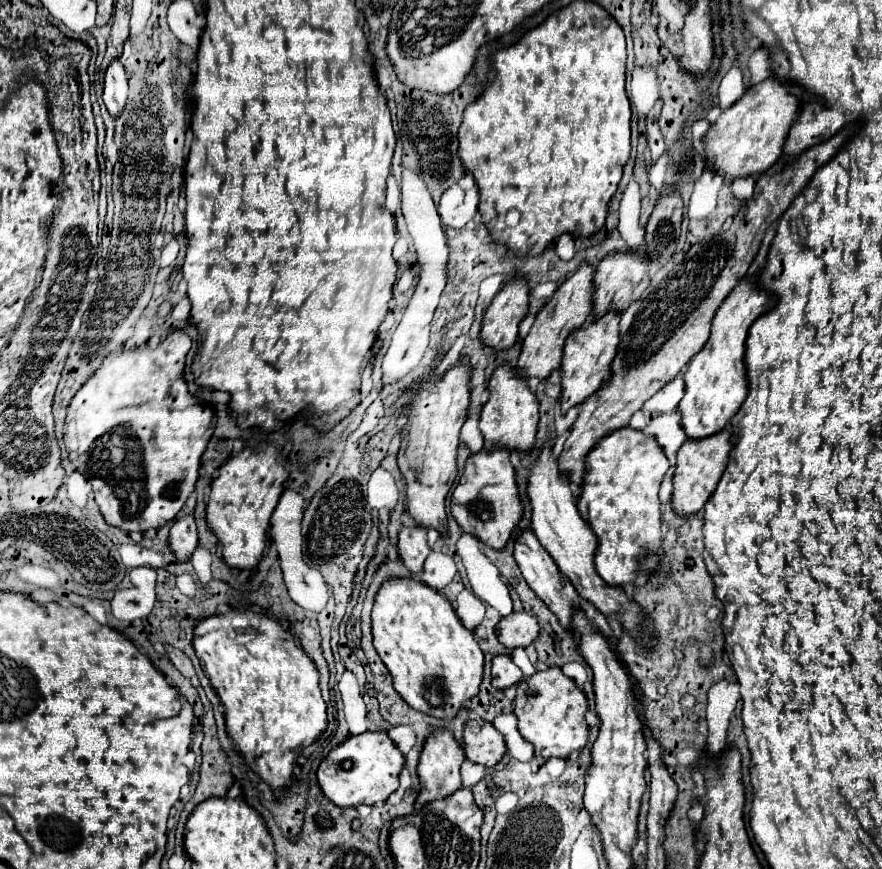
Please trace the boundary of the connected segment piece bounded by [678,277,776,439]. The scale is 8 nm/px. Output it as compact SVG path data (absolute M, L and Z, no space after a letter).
M744 277L730 293L730 297L722 303L722 309L718 309L712 321L712 335L708 343L698 355L692 357L690 365L684 371L686 393L678 409L682 415L680 425L686 433L686 439L704 439L722 431L742 407L742 401L746 399L748 393L748 377L744 365L748 329L760 315L774 307L776 303L774 299L776 297L760 289L756 281Z

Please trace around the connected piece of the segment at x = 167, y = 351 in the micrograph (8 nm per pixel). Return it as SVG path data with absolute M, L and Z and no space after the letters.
M172 331L156 349L144 347L112 353L70 401L64 425L70 461L92 483L104 521L124 533L146 533L176 519L198 481L200 457L214 433L214 415L210 407L196 407L198 399L188 393L184 359L190 345L192 341L184 331Z

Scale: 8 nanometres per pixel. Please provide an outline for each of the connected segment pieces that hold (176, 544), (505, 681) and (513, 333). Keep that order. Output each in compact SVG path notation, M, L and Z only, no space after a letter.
M188 515L184 519L176 519L172 523L168 545L180 563L184 563L192 557L192 553L198 545L198 533L196 533L196 523L194 523L192 515Z
M498 655L494 657L492 663L492 685L496 689L508 689L516 685L522 679L520 667L514 665L514 661L508 655Z
M512 281L494 297L480 331L484 347L504 351L516 343L518 325L528 315L528 293L524 281Z

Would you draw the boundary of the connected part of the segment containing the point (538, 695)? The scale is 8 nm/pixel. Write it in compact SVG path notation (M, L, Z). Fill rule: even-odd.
M548 667L544 671L534 673L528 679L522 679L516 685L516 701L514 701L514 715L518 717L518 731L526 741L530 741L540 757L562 757L566 759L572 751L578 751L588 741L588 723L584 721L584 713L588 709L584 693L576 687L576 683L562 673L560 667Z

